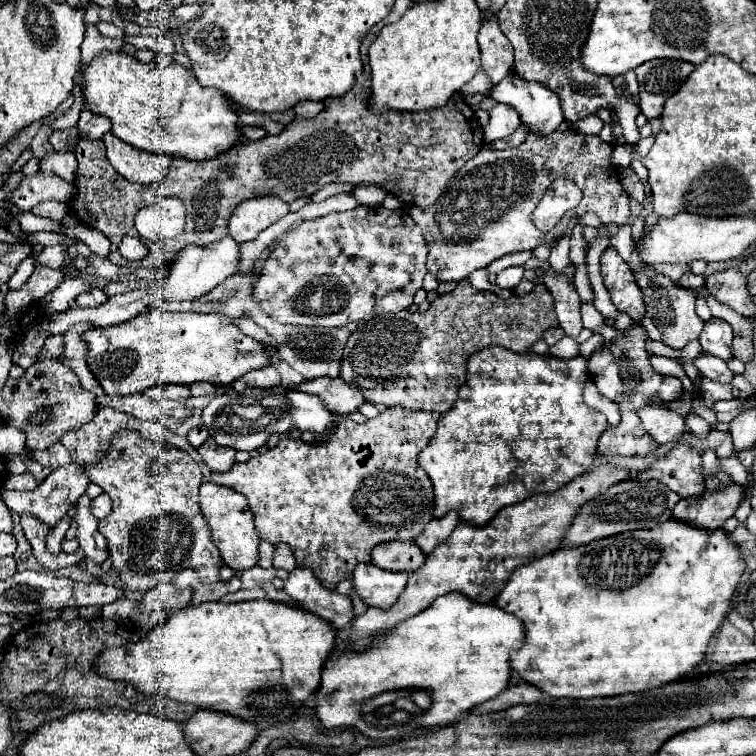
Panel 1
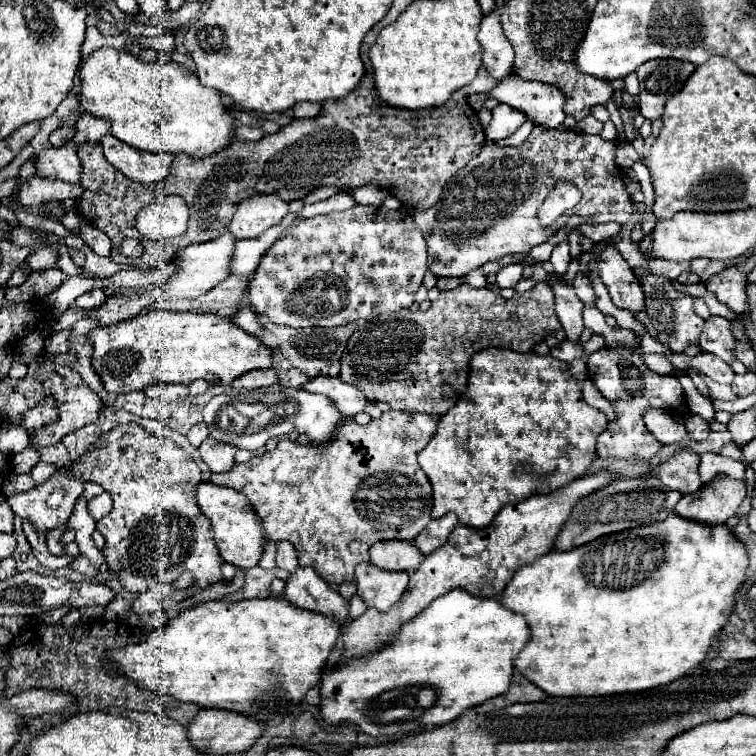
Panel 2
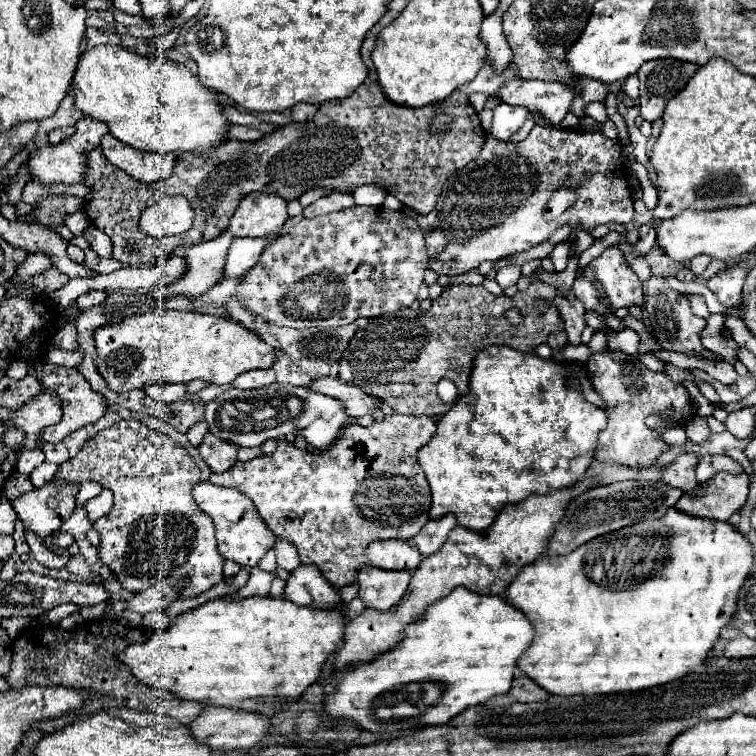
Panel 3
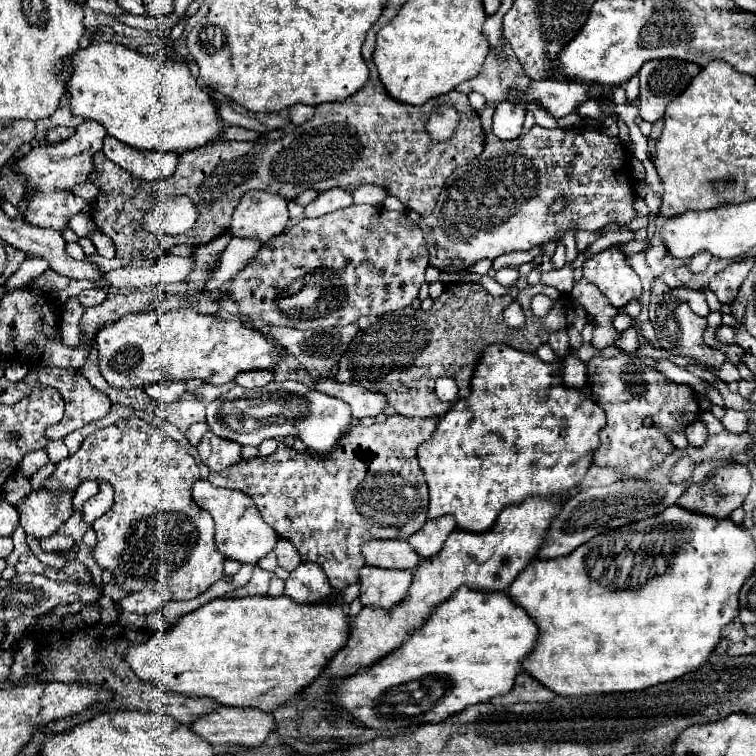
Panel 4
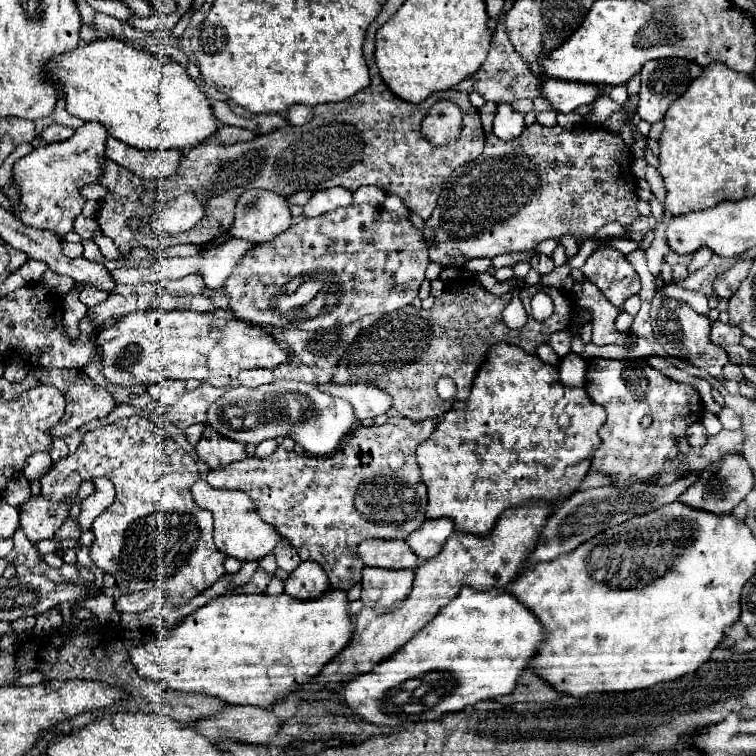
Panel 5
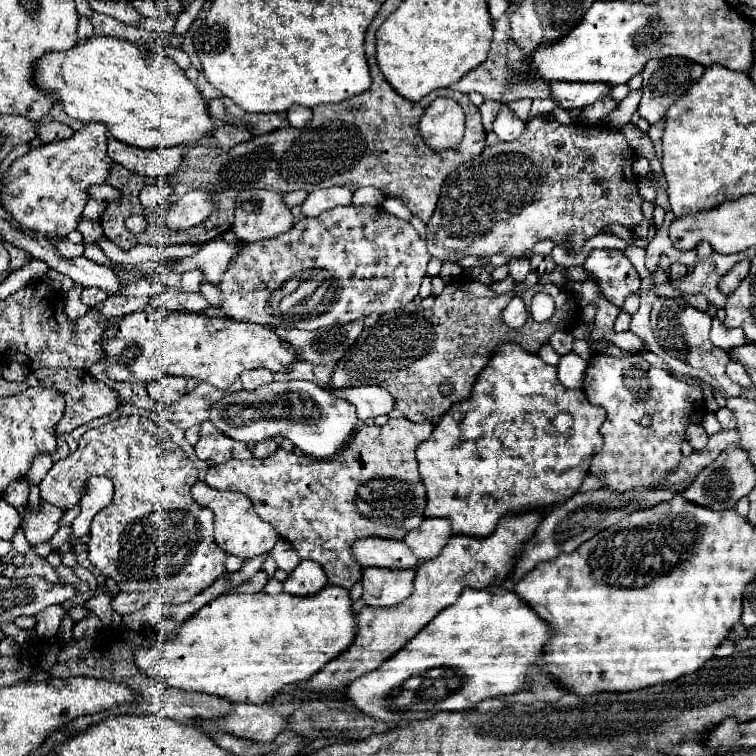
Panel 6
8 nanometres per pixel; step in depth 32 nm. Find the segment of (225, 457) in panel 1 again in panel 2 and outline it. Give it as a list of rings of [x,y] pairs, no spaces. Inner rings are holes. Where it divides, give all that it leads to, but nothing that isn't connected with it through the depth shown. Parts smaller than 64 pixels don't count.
[[[208,436],[202,442],[198,448],[198,452],[212,472],[228,472],[228,468],[234,466],[236,448],[228,446],[228,444],[220,444],[212,436]]]

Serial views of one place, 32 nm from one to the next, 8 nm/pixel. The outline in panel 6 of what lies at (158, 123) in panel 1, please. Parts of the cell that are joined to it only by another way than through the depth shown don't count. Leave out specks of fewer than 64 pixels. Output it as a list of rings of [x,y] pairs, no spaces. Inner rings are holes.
[[[98,36],[78,42],[68,52],[52,52],[36,62],[36,84],[54,94],[64,104],[64,112],[76,120],[100,122],[108,132],[130,146],[138,148],[172,148],[196,144],[202,136],[214,130],[212,116],[208,112],[208,102],[202,98],[200,90],[192,80],[186,78],[184,70],[168,56],[140,50],[134,44],[112,38]]]

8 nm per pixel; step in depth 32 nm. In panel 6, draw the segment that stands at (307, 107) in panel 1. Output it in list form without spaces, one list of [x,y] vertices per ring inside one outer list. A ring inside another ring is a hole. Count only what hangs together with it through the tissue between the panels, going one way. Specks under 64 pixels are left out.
[[[292,106],[292,108],[288,110],[288,122],[290,122],[290,126],[294,126],[294,128],[302,128],[302,126],[306,126],[310,120],[312,120],[312,110],[310,110],[310,108]]]

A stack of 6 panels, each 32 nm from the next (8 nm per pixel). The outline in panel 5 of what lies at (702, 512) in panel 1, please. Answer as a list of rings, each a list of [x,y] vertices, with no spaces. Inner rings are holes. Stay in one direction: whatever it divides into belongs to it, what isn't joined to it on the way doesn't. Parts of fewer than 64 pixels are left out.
[[[728,454],[722,460],[714,462],[712,468],[706,470],[702,478],[694,482],[678,500],[682,504],[688,504],[690,508],[708,510],[712,514],[730,514],[752,490],[752,484],[754,484],[754,476],[748,462],[742,458],[742,454]]]

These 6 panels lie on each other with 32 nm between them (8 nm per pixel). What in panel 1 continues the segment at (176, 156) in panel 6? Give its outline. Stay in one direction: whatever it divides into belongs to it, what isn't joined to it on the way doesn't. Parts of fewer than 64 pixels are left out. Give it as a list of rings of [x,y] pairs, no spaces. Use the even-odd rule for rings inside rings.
[[[112,132],[104,134],[104,144],[106,144],[106,154],[110,164],[120,172],[124,178],[130,182],[140,182],[140,184],[154,184],[160,182],[170,168],[170,156],[164,154],[152,154],[138,150],[120,138],[116,138]]]

